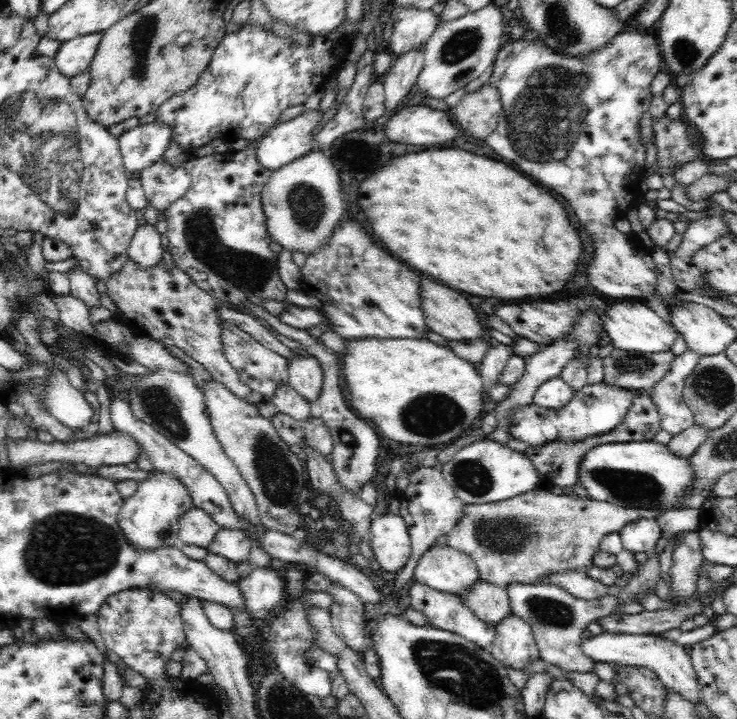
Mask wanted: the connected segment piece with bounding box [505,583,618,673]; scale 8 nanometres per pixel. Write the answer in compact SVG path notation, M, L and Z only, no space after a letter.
M513 583L505 587L510 610L516 616L526 620L532 627L541 660L547 664L556 664L568 672L595 673L594 662L580 651L582 628L587 624L614 611L618 596L602 596L597 600L575 600L568 592L556 586L524 585Z

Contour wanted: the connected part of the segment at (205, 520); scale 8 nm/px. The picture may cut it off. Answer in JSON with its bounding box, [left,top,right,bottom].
[178,508,220,549]

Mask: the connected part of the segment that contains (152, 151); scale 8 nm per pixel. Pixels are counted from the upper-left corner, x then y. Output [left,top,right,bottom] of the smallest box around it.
[118,120,172,176]

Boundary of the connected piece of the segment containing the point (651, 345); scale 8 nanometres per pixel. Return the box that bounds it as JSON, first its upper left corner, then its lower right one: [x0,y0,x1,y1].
[600,298,678,354]

